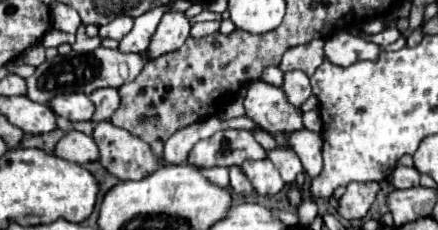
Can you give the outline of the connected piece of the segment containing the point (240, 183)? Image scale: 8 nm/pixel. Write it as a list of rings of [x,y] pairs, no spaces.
[[[240,166],[230,168],[230,188],[238,194],[250,194],[252,192],[252,184],[246,178],[246,174],[240,170]]]

